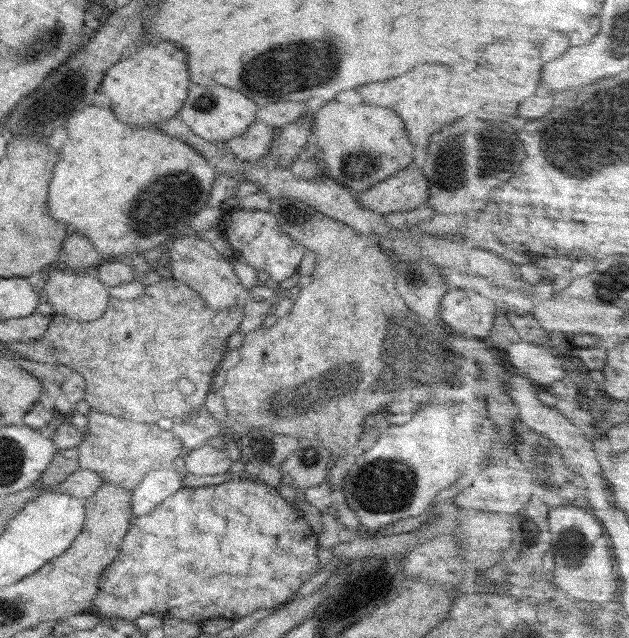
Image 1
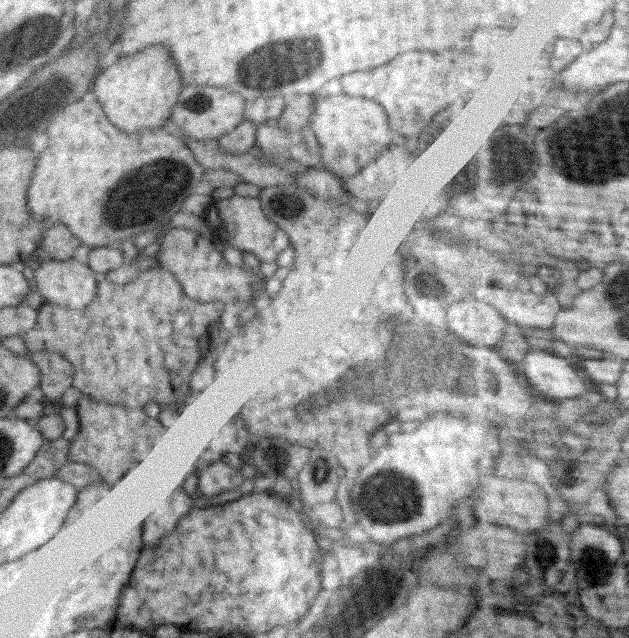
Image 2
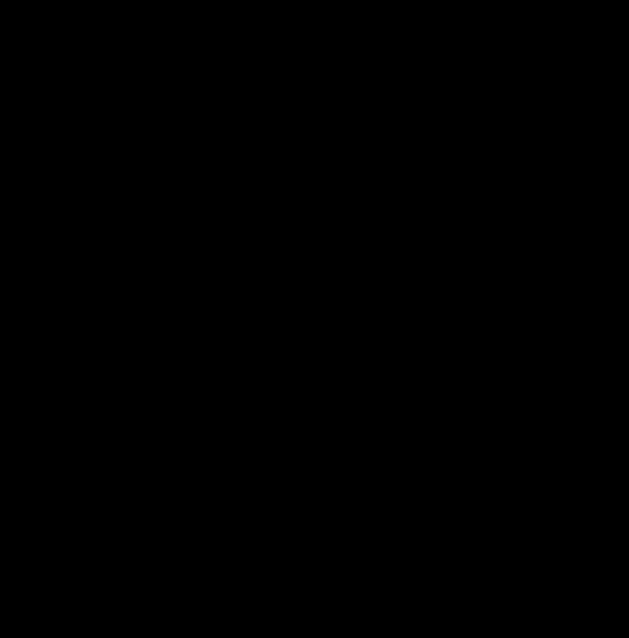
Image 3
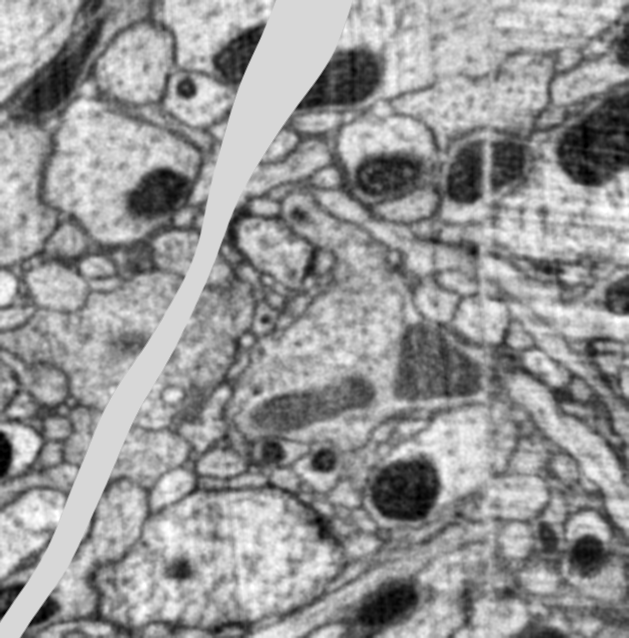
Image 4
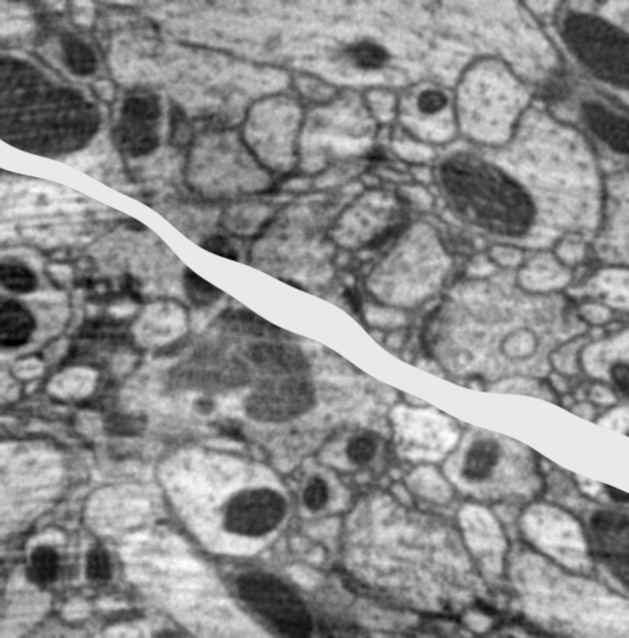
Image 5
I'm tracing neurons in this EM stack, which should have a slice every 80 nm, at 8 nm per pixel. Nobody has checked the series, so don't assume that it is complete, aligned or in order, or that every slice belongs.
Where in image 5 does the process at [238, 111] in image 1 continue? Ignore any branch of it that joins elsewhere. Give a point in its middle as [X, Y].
[426, 111]

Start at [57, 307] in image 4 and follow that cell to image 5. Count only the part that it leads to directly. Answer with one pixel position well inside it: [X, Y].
[543, 275]

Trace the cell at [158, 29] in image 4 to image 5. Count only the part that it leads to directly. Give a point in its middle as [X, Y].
[487, 102]

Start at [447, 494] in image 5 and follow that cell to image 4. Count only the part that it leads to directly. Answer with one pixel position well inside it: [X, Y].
[219, 464]

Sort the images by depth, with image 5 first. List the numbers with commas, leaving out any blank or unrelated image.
5, 2, 1, 4

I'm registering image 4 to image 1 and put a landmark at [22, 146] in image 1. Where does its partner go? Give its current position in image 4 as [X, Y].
[10, 140]

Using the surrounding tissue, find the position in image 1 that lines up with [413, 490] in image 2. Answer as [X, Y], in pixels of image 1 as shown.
[403, 481]

